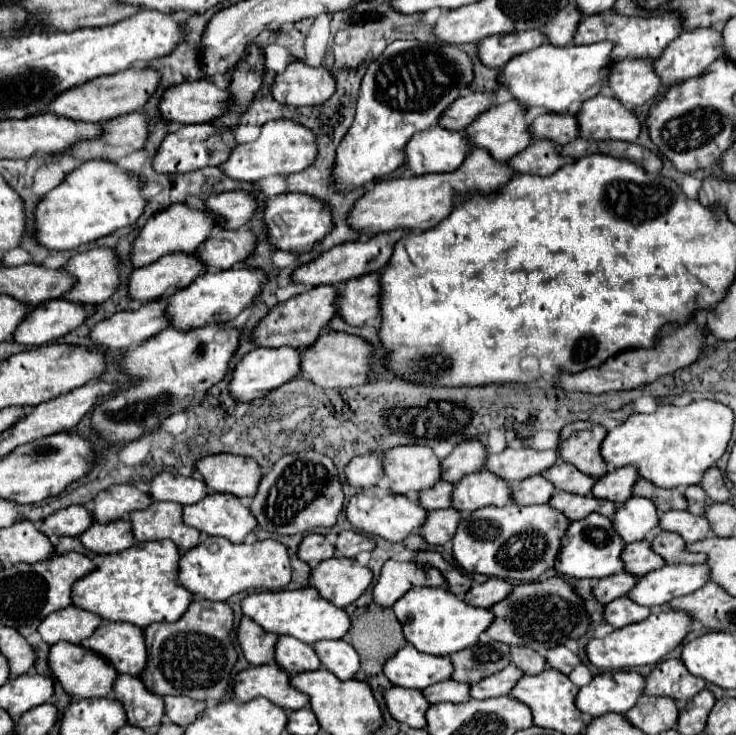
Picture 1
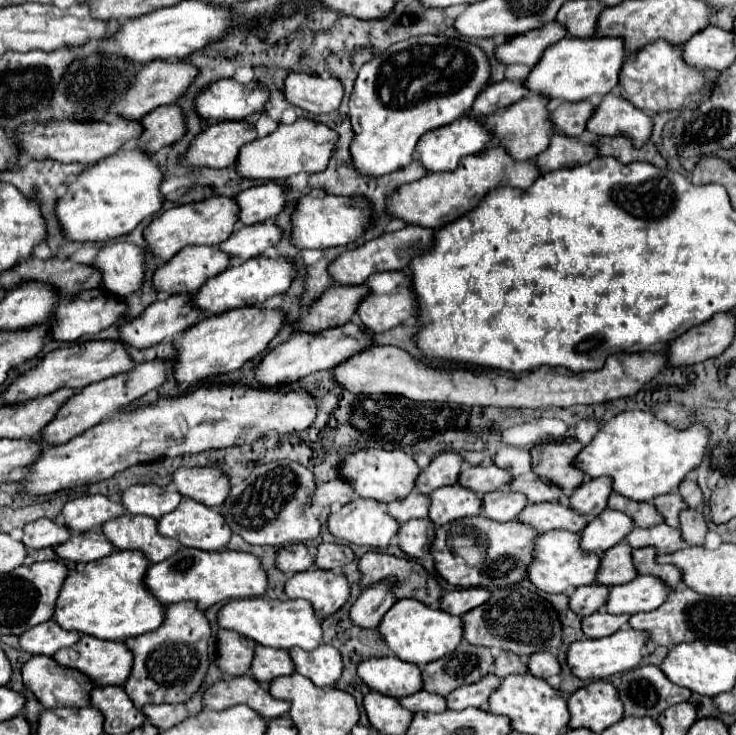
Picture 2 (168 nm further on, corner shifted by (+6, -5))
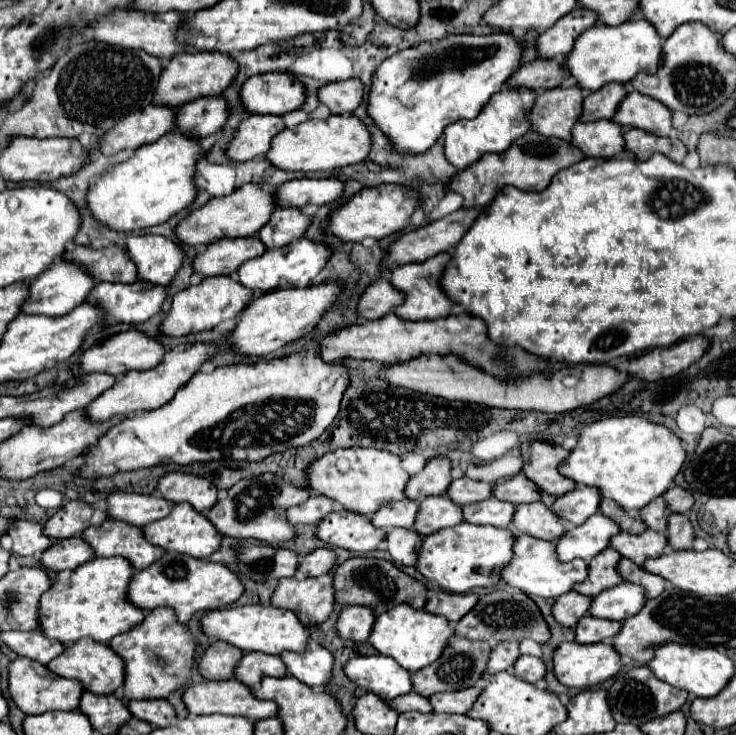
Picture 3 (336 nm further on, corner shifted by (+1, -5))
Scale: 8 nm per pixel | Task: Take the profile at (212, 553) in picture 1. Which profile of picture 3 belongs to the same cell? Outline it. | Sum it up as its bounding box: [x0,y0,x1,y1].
[127,553,243,623]

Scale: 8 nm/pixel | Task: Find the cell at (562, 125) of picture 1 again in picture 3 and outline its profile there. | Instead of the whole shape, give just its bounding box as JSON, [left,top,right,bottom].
[581,83,627,121]

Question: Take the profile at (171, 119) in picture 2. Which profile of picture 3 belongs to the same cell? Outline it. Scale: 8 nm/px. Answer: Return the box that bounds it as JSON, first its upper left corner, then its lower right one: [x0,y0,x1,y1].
[177,97,229,137]

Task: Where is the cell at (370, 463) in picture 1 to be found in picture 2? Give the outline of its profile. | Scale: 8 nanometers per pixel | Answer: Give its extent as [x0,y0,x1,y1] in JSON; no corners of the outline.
[314,477,354,505]

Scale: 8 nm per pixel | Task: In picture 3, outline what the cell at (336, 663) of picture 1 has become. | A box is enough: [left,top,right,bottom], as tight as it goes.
[279,639,333,687]

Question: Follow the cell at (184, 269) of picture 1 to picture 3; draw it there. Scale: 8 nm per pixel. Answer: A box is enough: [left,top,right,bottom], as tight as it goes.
[195,237,267,277]

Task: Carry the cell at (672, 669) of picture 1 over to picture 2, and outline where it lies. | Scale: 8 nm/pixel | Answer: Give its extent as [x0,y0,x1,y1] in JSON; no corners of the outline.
[618,665,692,717]

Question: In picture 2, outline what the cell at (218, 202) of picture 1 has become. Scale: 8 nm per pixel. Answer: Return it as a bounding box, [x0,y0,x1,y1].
[234,183,286,225]

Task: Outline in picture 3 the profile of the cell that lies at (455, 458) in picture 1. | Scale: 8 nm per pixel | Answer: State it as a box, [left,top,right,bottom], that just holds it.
[405,457,451,501]

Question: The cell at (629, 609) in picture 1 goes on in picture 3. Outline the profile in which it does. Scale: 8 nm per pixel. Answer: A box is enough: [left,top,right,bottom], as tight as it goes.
[575,615,621,643]

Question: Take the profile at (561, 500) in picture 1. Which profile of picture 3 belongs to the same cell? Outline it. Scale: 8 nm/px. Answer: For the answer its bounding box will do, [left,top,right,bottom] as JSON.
[513,501,565,541]

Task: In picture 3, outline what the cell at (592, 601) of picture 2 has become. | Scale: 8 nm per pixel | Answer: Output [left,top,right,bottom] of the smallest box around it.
[551,591,591,627]

